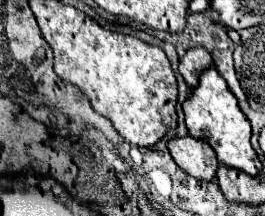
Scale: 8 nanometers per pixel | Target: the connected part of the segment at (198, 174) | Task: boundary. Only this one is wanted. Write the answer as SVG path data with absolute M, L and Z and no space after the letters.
M192 135L172 137L168 141L168 151L176 165L184 169L188 175L204 181L212 181L216 175L216 167L220 165L212 147L204 139L196 139Z

